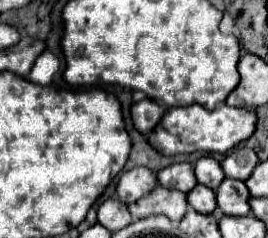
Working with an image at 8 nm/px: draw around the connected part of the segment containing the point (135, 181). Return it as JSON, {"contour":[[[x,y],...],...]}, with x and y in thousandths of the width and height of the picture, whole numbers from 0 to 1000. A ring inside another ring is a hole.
{"contour":[[[504,702],[451,735],[429,803],[437,803],[444,845],[481,861],[481,853],[526,836],[534,819],[549,819],[578,777],[586,777],[586,744],[571,718],[556,718],[541,702]]]}

